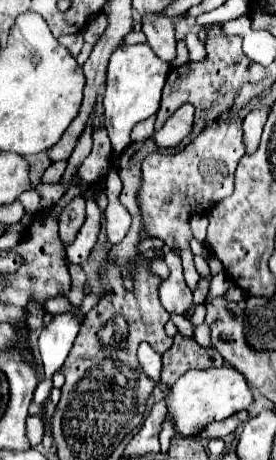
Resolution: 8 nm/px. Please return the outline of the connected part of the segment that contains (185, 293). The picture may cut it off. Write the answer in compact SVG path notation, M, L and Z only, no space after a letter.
M167 253L165 261L171 269L169 279L159 283L159 301L165 307L165 311L169 313L185 313L191 305L191 289L185 285L183 279L183 267L181 267L181 259L175 253Z

